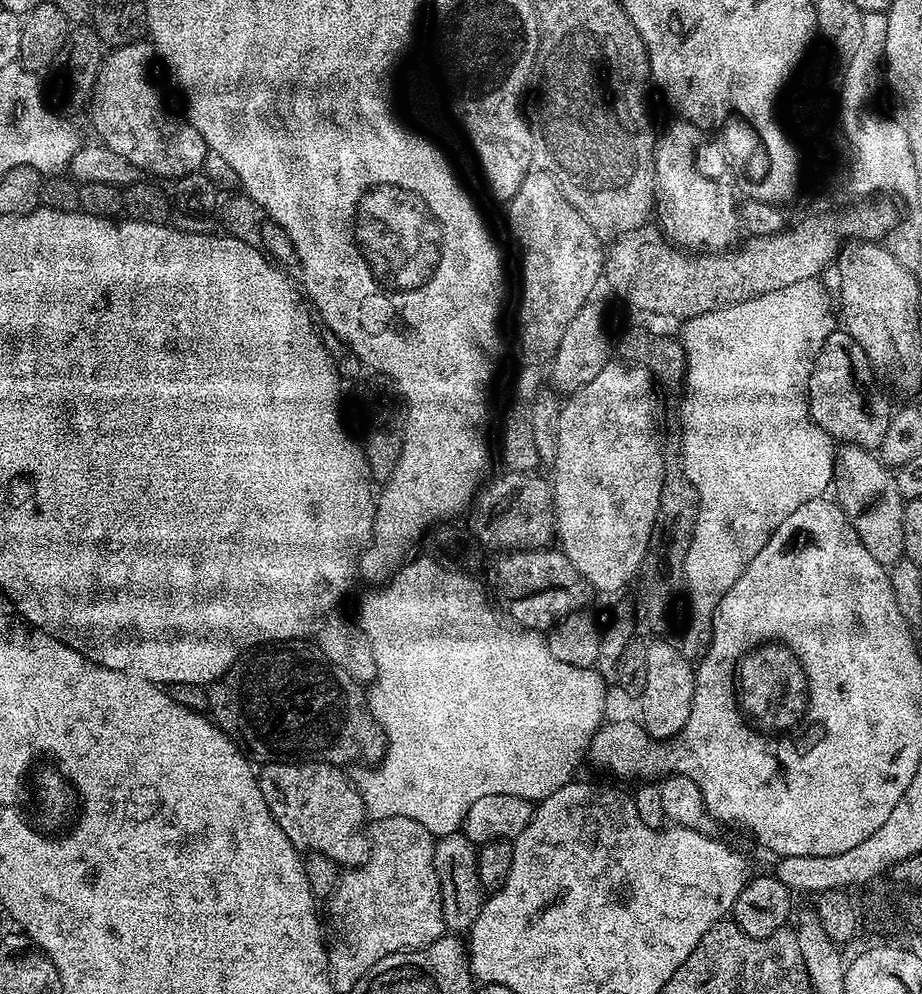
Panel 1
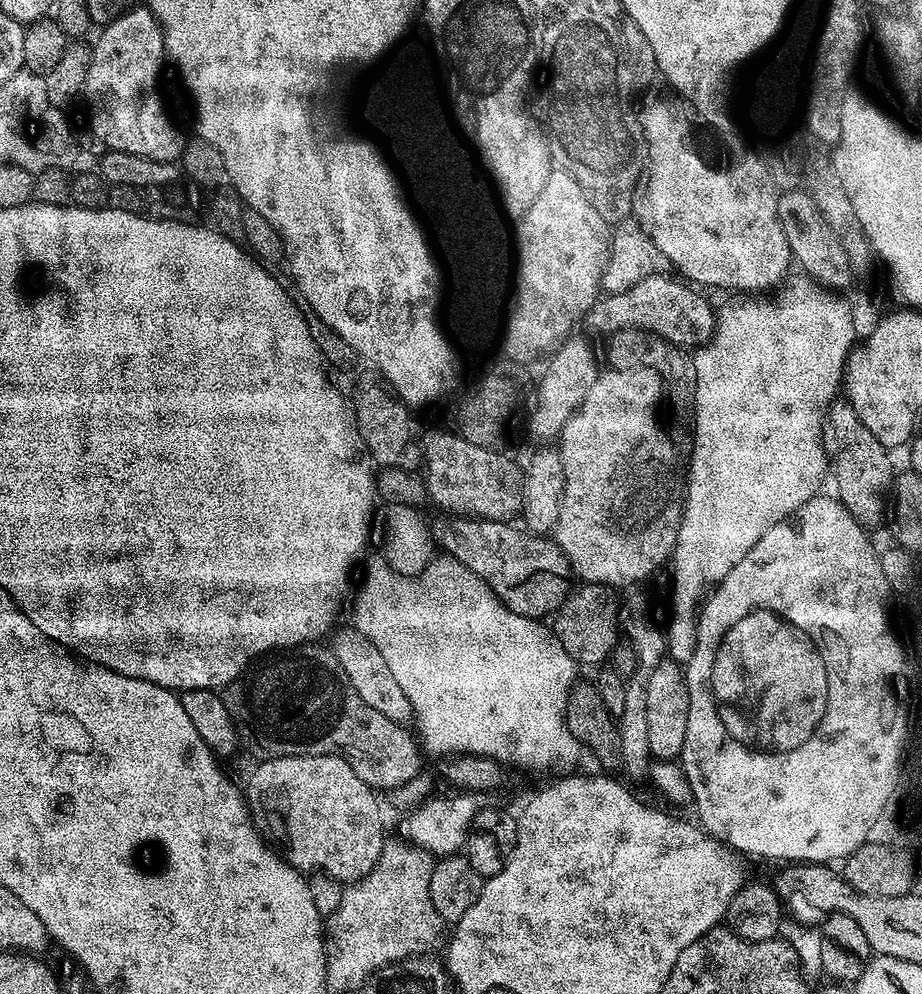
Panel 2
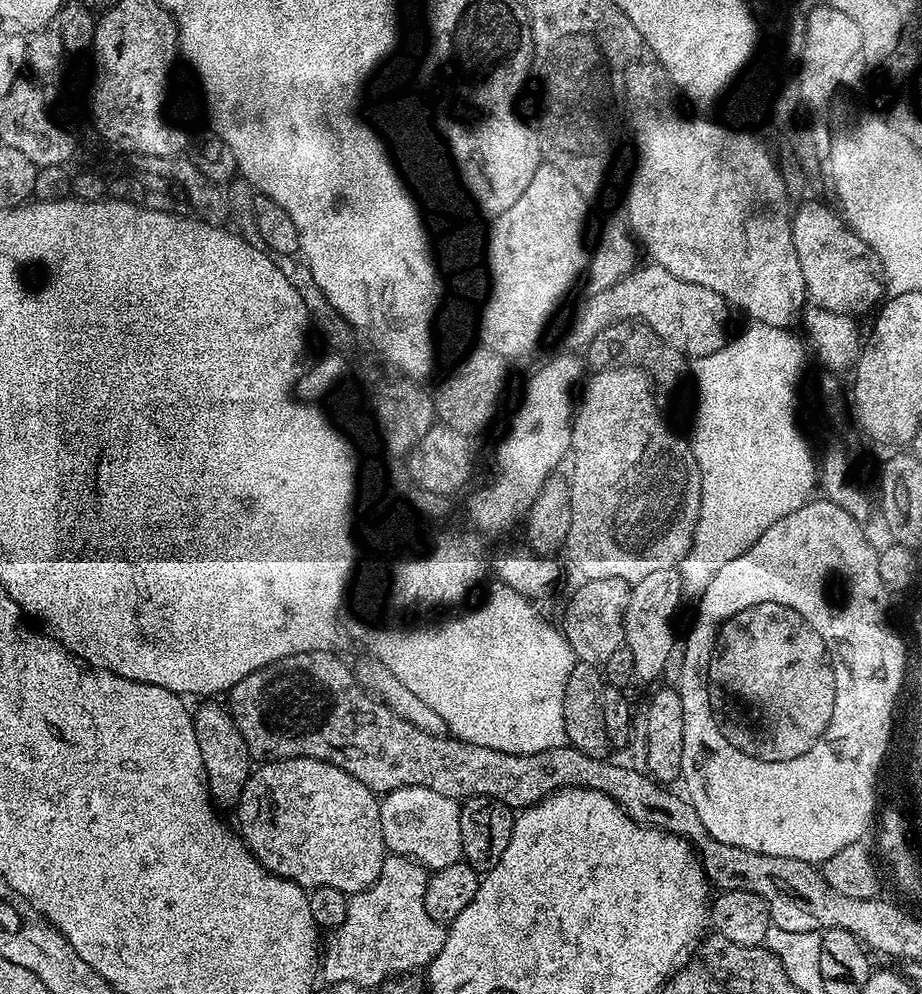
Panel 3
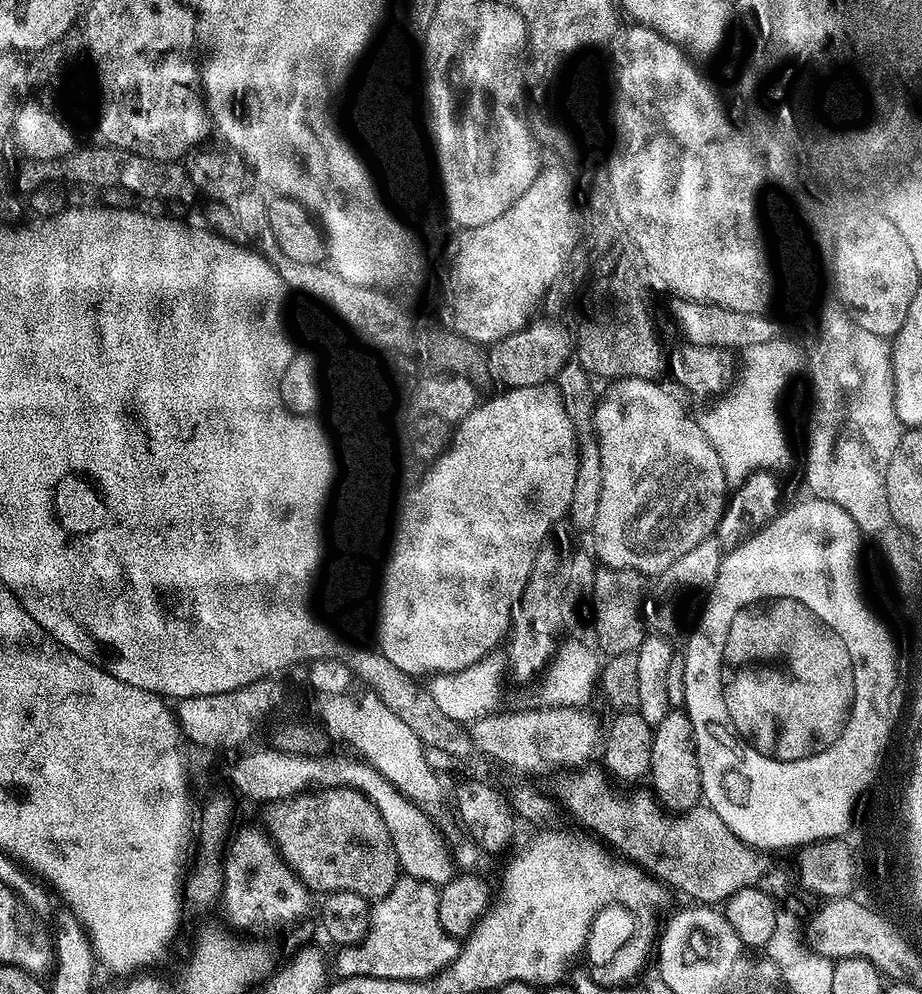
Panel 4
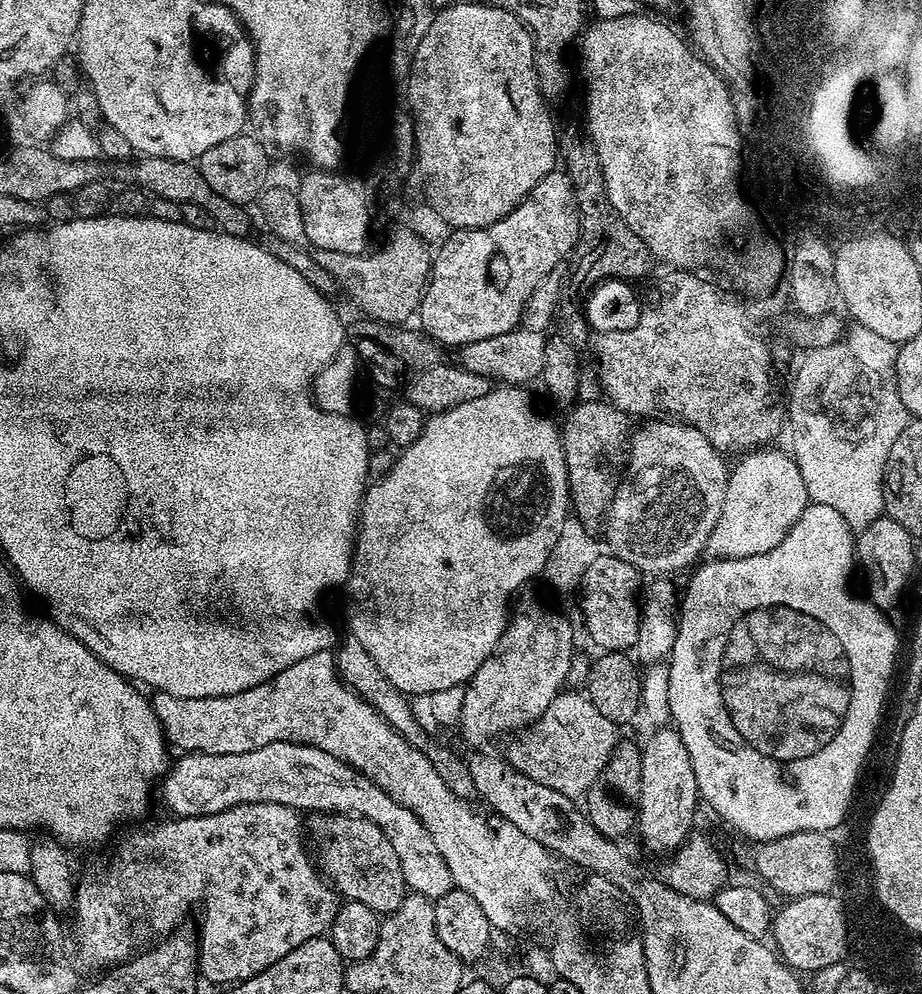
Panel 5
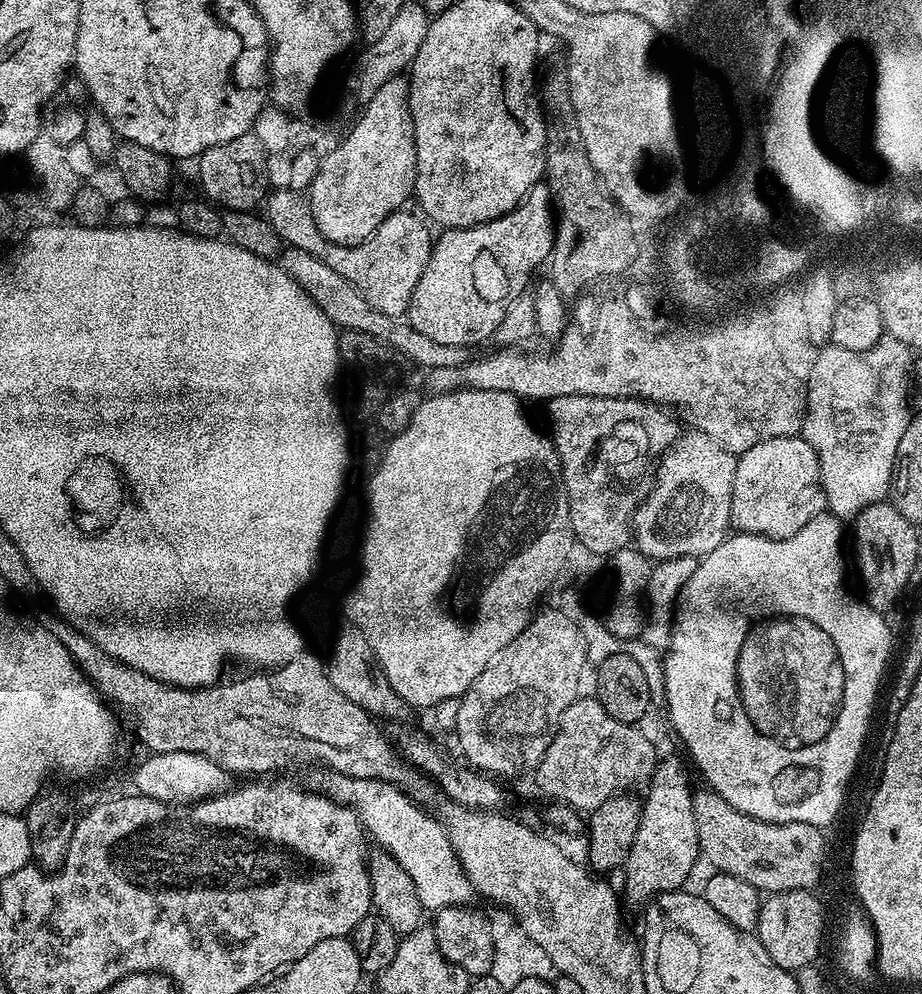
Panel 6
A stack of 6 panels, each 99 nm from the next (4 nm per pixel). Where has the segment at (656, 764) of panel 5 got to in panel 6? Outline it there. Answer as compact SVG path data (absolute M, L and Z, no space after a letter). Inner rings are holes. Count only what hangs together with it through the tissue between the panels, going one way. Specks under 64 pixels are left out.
M668 756L665 758L665 760L663 757L663 759L661 759L659 761L659 763L657 763L656 769L654 771L652 771L652 779L650 781L650 783L647 785L646 791L648 791L648 797L645 795L642 800L642 807L640 810L640 825L638 826L638 834L634 834L634 846L630 850L630 854L628 855L628 858L626 861L626 869L628 868L628 877L626 877L624 880L624 892L625 893L623 892L623 895L626 897L626 900L627 900L626 895L628 895L629 902L632 904L640 904L639 906L647 905L649 902L655 900L656 897L662 895L662 893L664 893L664 892L674 892L674 891L683 889L685 887L684 883L686 883L688 880L688 875L690 875L692 872L692 867L694 867L696 864L696 859L699 861L702 856L702 853L700 851L700 839L698 838L698 826L696 825L696 815L694 814L694 806L692 805L692 798L693 798L694 792L693 792L693 789L691 789L691 790L688 789L688 772L686 769L684 769L683 762L680 761L679 758L676 756Z

